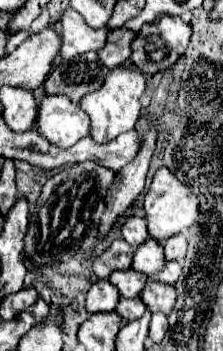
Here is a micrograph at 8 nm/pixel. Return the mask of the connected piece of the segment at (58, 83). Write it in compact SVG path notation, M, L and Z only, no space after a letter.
M90 51L56 65L44 81L44 89L48 95L66 93L74 103L78 103L82 95L96 91L104 83L106 75L108 67L102 65L94 51Z

